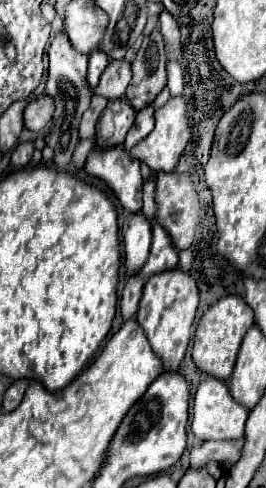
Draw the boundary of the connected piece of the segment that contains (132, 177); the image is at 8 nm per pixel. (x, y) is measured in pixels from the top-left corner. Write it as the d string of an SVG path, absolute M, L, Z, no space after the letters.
M121 144L115 148L107 148L107 150L93 148L87 156L85 170L105 180L125 210L129 212L141 210L143 176L139 170L139 162L133 160L131 154Z

